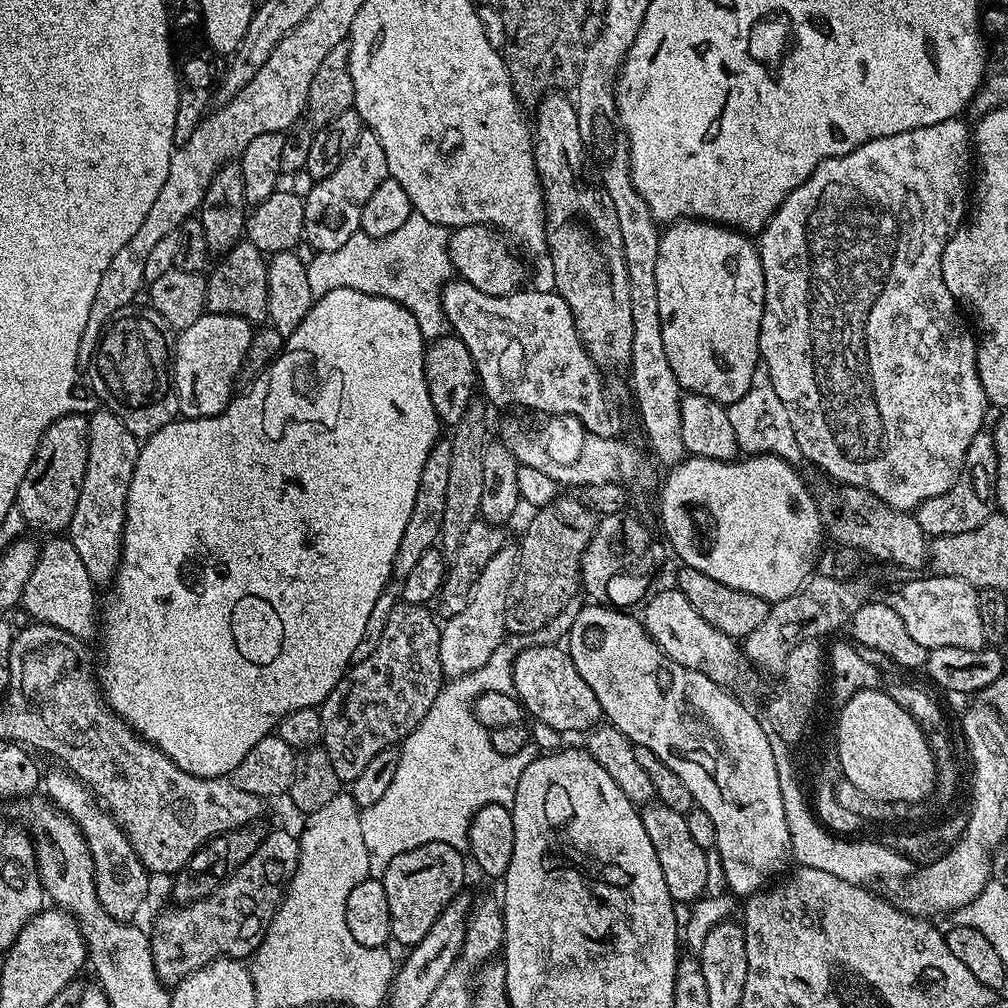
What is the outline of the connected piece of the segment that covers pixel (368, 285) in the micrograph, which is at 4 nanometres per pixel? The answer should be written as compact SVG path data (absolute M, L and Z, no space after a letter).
M413 211L394 234L386 234L386 238L370 238L362 231L355 232L346 242L346 246L333 252L318 252L307 261L308 269L306 270L306 279L310 282L310 290L313 297L319 298L330 294L330 290L339 288L349 288L358 290L362 294L371 296L381 296L390 298L398 302L410 314L414 314L414 322L418 322L418 330L422 330L425 341L431 342L446 332L446 321L444 318L444 307L440 295L444 292L444 286L449 280L453 279L454 269L450 262L448 253L448 238L450 232L443 224L430 222L420 212Z

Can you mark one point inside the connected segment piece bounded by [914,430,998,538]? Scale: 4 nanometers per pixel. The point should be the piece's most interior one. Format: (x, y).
(971, 499)

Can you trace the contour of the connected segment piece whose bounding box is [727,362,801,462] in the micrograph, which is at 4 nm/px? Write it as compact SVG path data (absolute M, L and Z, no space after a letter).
M764 363L756 365L754 378L750 378L750 390L746 390L746 394L742 394L738 402L727 405L727 410L730 426L734 426L734 438L740 446L741 453L764 453L789 462L801 459L791 411L774 391L774 382L770 382L770 374Z

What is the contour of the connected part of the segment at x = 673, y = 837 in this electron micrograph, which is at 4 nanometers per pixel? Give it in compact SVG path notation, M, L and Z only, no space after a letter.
M656 802L640 812L642 826L646 826L646 834L650 834L650 842L654 846L654 854L658 854L658 862L662 866L662 878L666 878L666 890L670 890L673 901L693 902L705 895L704 887L708 884L709 853L694 837L690 835L688 817L683 812L675 812Z

